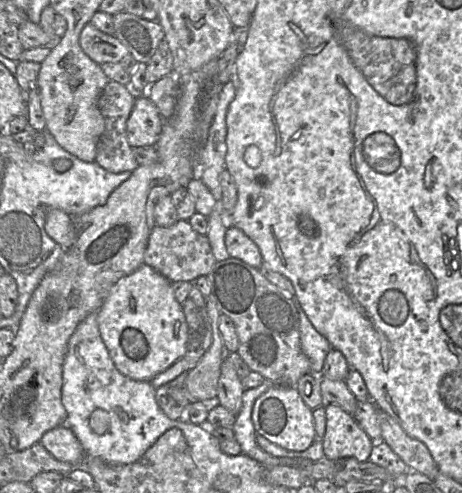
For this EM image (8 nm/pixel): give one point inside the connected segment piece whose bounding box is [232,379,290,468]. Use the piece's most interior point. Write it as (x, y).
(245, 433)

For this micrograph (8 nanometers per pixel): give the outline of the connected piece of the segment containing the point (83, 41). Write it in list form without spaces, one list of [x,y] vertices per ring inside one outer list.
[[[91,23],[84,26],[79,42],[84,53],[98,64],[117,63],[129,54],[118,38],[100,31]]]

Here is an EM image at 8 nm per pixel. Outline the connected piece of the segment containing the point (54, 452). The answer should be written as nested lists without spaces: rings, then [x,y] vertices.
[[[67,425],[47,431],[39,443],[57,460],[84,467],[85,451]]]

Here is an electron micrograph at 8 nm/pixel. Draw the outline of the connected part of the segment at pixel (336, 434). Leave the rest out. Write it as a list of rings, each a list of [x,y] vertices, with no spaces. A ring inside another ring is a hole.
[[[334,403],[325,406],[326,432],[322,438],[324,455],[330,460],[368,461],[375,441],[353,416]]]

